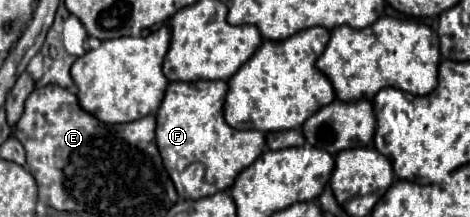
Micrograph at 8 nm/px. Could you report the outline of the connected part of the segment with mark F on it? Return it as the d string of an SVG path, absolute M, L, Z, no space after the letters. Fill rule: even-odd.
M197 80L197 82L171 82L165 90L165 98L157 110L157 148L163 158L163 164L169 172L169 178L175 184L175 190L185 200L199 200L215 192L227 190L233 186L235 176L253 164L263 148L265 134L259 130L235 130L223 120L223 102L227 94L227 82L223 80Z

